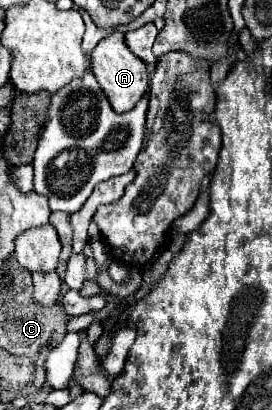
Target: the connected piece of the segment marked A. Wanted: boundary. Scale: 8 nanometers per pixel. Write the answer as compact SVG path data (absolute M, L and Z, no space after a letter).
M114 32L110 36L106 36L90 54L92 58L92 72L98 80L98 84L102 86L104 94L110 100L110 106L114 108L114 112L122 114L122 112L130 112L130 108L134 108L134 104L138 104L138 100L142 96L146 96L148 88L150 88L150 74L148 68L142 60L138 60L128 46L124 44L124 34Z

